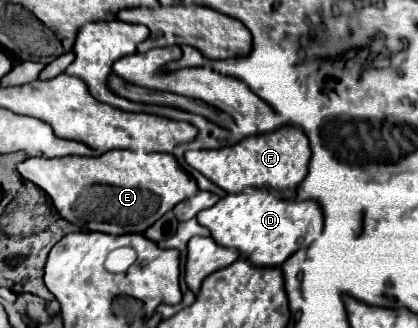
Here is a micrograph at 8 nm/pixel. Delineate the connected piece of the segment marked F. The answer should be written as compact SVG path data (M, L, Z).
M282 126L276 132L264 132L256 136L248 136L234 146L220 150L188 150L186 162L202 172L208 180L218 184L230 194L238 194L244 186L264 188L276 194L284 194L286 198L294 198L296 186L304 180L308 172L310 148L308 138L298 126Z

